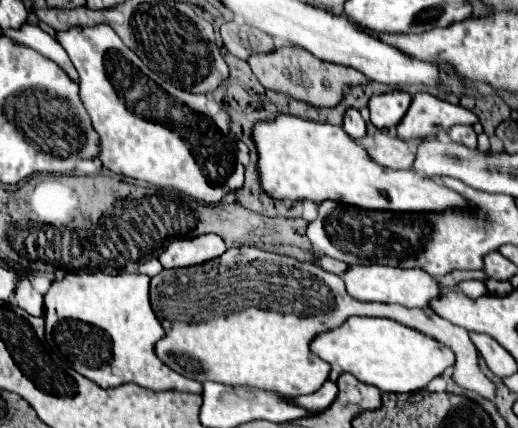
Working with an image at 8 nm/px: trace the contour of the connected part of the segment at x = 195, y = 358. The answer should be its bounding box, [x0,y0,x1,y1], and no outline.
[150,247,496,399]

